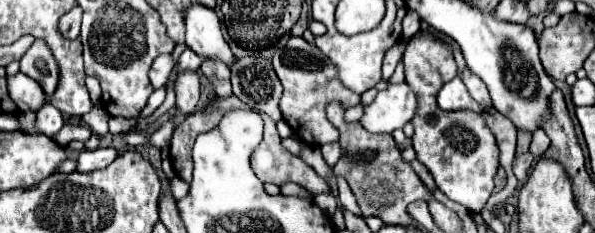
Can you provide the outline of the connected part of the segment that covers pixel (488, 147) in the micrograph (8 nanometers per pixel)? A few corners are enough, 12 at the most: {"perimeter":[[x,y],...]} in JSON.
{"perimeter":[[433,35],[411,39],[405,81],[419,97],[413,149],[437,187],[479,213],[499,169],[483,115],[443,111],[457,75]]}

